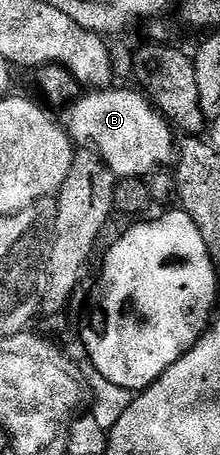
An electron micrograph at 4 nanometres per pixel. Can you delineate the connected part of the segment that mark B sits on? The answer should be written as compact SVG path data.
M99 88L94 92L84 93L70 103L71 115L65 121L66 129L72 139L80 147L96 151L108 170L116 179L143 178L162 166L170 167L177 158L177 138L173 127L154 105L142 93L134 94L131 90L115 90L116 88Z

